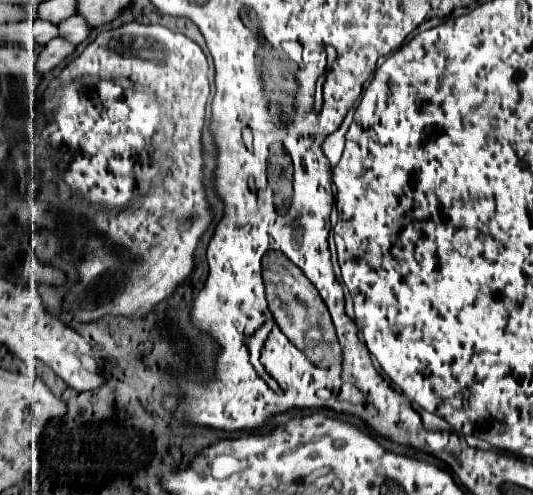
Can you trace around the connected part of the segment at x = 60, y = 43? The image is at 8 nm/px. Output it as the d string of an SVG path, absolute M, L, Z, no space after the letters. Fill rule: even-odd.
M55 38L55 40L47 42L43 52L37 58L37 70L47 72L47 70L59 66L65 60L65 56L69 56L73 50L75 50L75 46L65 42L63 38Z

